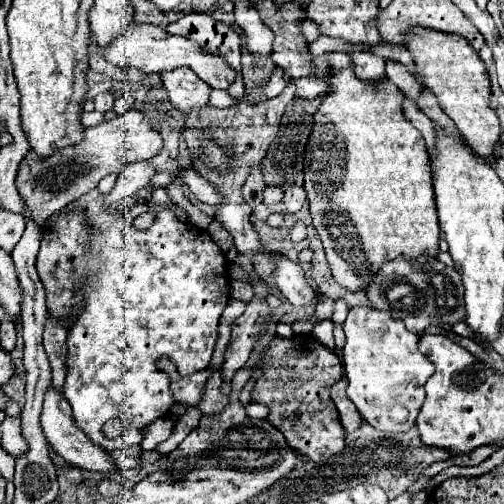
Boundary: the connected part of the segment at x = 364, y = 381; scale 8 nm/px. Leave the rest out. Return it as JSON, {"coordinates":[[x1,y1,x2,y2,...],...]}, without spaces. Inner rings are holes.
{"coordinates":[[359,305,349,309,349,315,343,323,343,331,347,337,345,347,343,347,343,367,345,367,345,375,349,379,349,387,347,387,349,399,355,403,361,417,375,429,409,431,415,425,417,413,425,401,423,385,435,371,433,363,429,363,429,359,425,359,425,355,421,355,417,349,419,335,407,331,405,325,401,321,393,319,389,313,377,311,371,307,359,307]]}

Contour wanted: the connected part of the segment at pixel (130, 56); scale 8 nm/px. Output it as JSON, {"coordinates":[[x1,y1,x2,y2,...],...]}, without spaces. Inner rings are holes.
{"coordinates":[[133,23,127,31,117,35,117,39,113,39,113,43,109,43,105,47,91,41,89,51,95,51,97,55,105,57,107,61,111,61,117,67,137,67,147,73,171,71,175,67,185,65,185,67,191,67,197,73,197,77,203,79,213,89,227,89,235,81,235,71,221,57,205,53,197,43,177,37,177,35,169,35,161,27,155,27,149,23]]}

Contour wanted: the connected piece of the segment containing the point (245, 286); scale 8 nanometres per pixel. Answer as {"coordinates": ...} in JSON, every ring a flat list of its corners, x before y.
{"coordinates":[[237,280,232,282,231,297,248,303,252,300,253,295,254,295,254,292,249,283,237,281]]}

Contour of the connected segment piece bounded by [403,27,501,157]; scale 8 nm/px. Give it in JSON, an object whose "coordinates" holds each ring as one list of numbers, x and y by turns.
{"coordinates":[[409,27,405,31,403,45,413,57,415,73,419,75,421,83,437,97,439,107,453,119,467,145,479,157,493,157,501,127,495,111,489,107,489,75,477,51,459,35,441,33,427,27]]}

